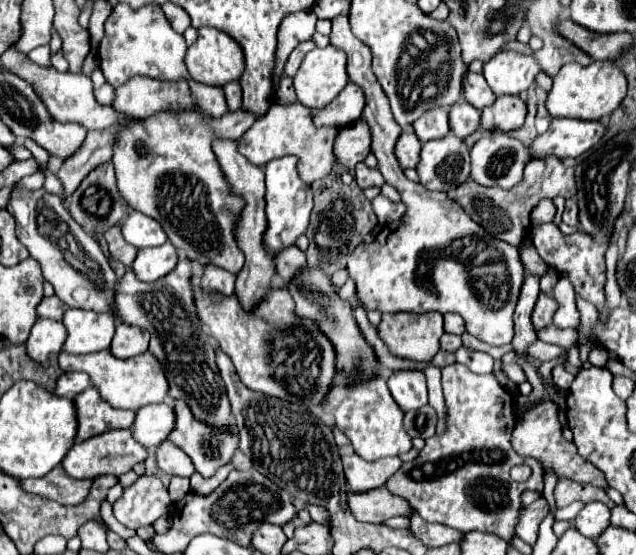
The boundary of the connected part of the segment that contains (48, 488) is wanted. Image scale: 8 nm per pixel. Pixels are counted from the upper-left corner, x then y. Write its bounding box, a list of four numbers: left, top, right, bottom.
[19,465,91,505]

